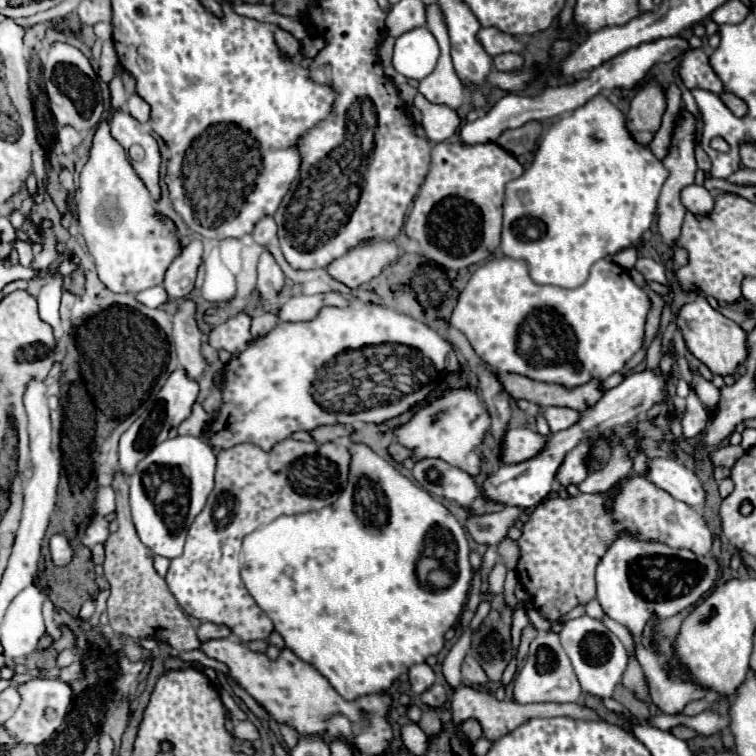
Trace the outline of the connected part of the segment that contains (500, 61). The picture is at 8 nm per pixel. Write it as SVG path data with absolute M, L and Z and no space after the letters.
M509 52L509 54L499 54L493 58L493 64L497 70L503 70L503 72L511 72L511 70L517 70L523 66L523 56L517 54L517 52Z

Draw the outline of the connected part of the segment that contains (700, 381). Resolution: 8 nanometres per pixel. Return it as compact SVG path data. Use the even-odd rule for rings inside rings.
M695 374L691 380L691 388L697 392L701 404L705 408L715 408L719 402L719 388L715 388L709 380L705 380L701 374Z

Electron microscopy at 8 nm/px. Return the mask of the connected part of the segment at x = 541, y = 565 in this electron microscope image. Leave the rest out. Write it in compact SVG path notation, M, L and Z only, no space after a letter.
M627 474L619 478L609 490L603 494L583 494L579 492L577 496L569 498L549 498L547 502L541 502L535 506L531 512L529 520L521 528L521 538L517 540L521 556L517 562L517 578L523 590L531 596L531 602L535 610L549 622L559 620L559 616L571 612L575 606L585 606L595 598L595 568L611 542L619 534L635 534L635 538L643 540L653 540L653 542L663 542L673 548L687 548L699 556L709 554L713 536L703 520L701 510L695 510L693 506L687 506L681 500L675 500L671 494L663 492L655 484L651 484L645 476L637 474Z

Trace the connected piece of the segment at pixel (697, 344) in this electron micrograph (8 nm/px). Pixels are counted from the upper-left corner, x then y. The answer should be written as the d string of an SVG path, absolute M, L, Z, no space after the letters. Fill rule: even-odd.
M699 294L693 302L683 304L677 312L677 328L683 334L687 350L701 360L713 374L735 374L737 366L747 358L747 334L741 330L739 324L725 318L719 310L711 308L703 294Z

